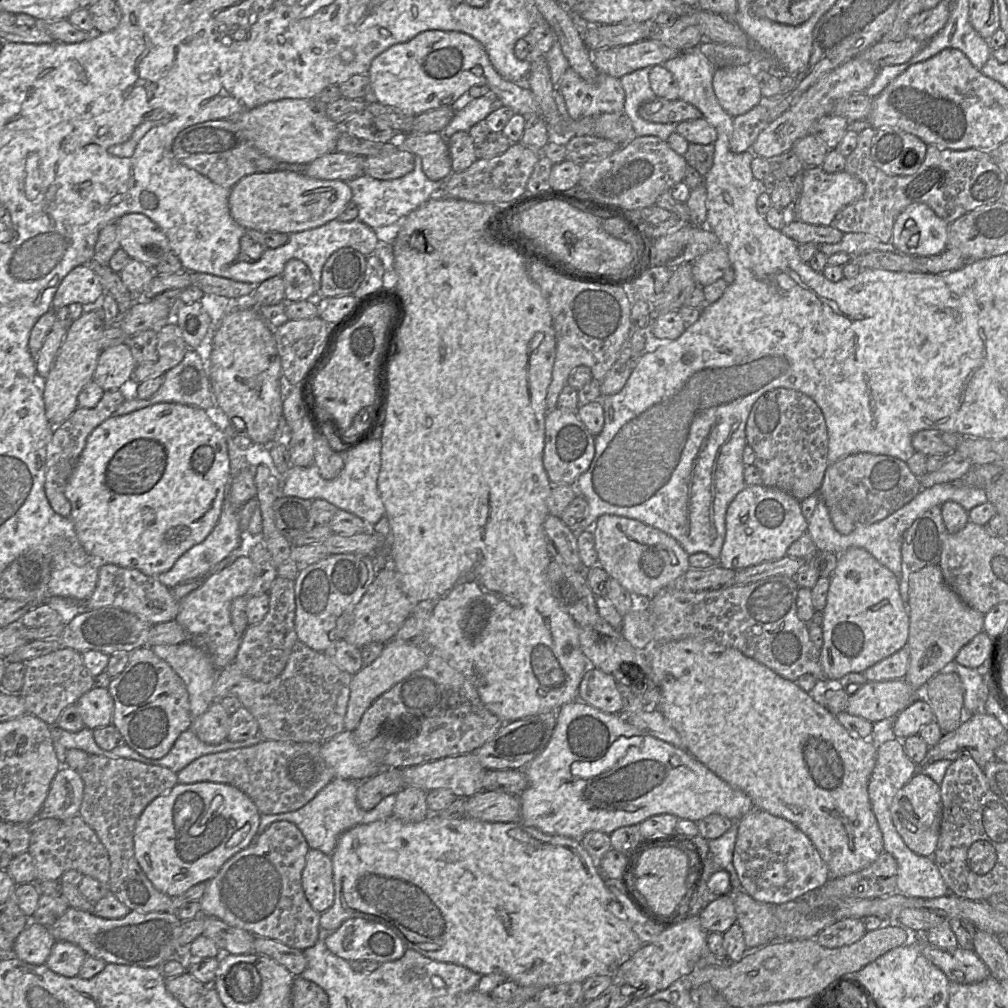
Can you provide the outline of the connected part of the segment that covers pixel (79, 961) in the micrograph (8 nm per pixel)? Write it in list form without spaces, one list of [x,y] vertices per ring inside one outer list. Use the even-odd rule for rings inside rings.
[[[59,941],[53,946],[45,965],[56,974],[75,977],[87,956],[79,946]]]

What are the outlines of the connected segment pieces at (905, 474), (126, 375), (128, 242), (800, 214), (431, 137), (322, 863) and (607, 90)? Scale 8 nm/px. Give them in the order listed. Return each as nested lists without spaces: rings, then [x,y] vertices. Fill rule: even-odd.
[[[862,452],[846,456],[829,465],[818,494],[827,507],[838,506],[856,527],[871,525],[885,519],[909,503],[921,489],[919,478],[911,472],[905,461],[890,455]]]
[[[127,344],[109,347],[100,352],[93,380],[103,391],[116,391],[131,379],[135,366]]]
[[[128,213],[115,225],[120,247],[131,259],[154,269],[163,256],[170,252],[169,241],[161,228],[141,213]]]
[[[805,167],[803,189],[798,202],[789,209],[789,217],[794,217],[807,224],[830,226],[836,214],[847,205],[859,200],[864,192],[865,185],[845,171],[827,173],[822,167]]]
[[[439,132],[405,134],[400,145],[422,159],[425,175],[431,180],[446,180],[452,173],[447,140]]]
[[[309,849],[302,871],[302,888],[309,904],[319,914],[323,914],[333,905],[333,865],[329,855]]]
[[[569,67],[557,89],[573,120],[602,113],[623,112],[625,92],[619,78],[598,72],[595,82],[588,83]]]

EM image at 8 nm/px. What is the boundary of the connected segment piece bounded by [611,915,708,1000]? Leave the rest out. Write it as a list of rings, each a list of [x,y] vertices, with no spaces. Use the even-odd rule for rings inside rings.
[[[692,915],[673,927],[663,929],[656,940],[643,944],[612,971],[612,985],[629,984],[637,988],[634,1000],[668,988],[680,977],[690,974],[701,958],[703,961],[707,936],[708,932],[701,926],[698,915]]]

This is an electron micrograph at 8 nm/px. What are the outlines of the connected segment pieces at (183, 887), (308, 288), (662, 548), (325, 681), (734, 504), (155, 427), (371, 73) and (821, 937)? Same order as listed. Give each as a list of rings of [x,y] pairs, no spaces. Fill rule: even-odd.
[[[177,783],[151,801],[134,829],[134,856],[160,892],[176,897],[196,884],[208,882],[222,865],[247,848],[260,824],[260,812],[239,789],[221,783]]]
[[[296,258],[287,261],[281,276],[285,285],[286,302],[316,299],[316,284],[303,261]]]
[[[603,514],[598,517],[591,530],[587,531],[592,531],[594,535],[598,565],[610,577],[616,579],[630,594],[641,598],[642,604],[665,590],[675,579],[690,569],[689,555],[674,538],[639,520],[612,514]]]
[[[297,641],[282,673],[269,682],[246,676],[235,662],[219,670],[214,683],[214,701],[236,697],[256,719],[259,736],[279,742],[319,742],[345,730],[352,675],[342,671],[324,653]]]
[[[764,485],[746,486],[729,504],[725,517],[725,539],[717,561],[722,568],[740,571],[769,561],[782,559],[789,546],[807,531],[808,521],[801,512],[800,501],[787,492]]]
[[[157,403],[121,416],[110,416],[87,437],[65,488],[71,505],[70,519],[86,553],[98,564],[133,568],[157,577],[169,571],[177,559],[194,545],[205,540],[218,522],[231,479],[230,462],[224,433],[211,421],[205,410],[179,403]]]
[[[426,30],[406,42],[394,44],[372,60],[367,75],[374,101],[396,107],[412,116],[452,105],[474,85],[487,85],[499,104],[508,106],[515,113],[523,115],[525,122],[526,116],[541,116],[541,108],[531,91],[522,83],[510,82],[502,78],[492,66],[482,44],[461,32]]]
[[[846,918],[824,928],[815,939],[826,948],[838,948],[855,943],[866,932],[863,919]]]

